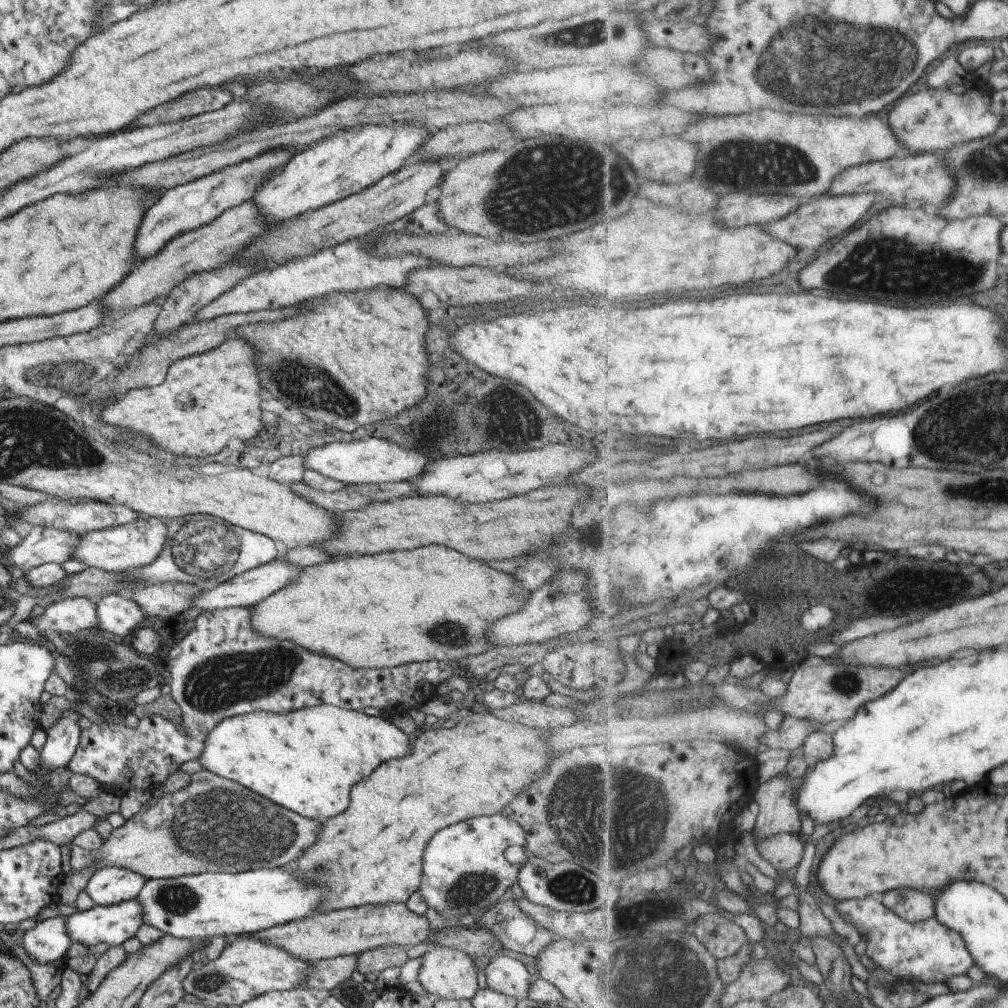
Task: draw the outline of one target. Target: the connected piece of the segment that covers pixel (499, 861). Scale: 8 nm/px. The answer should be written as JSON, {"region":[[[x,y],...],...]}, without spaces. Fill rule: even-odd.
{"region":[[[499,813],[441,828],[423,848],[421,880],[415,894],[421,896],[419,900],[427,908],[438,911],[446,925],[455,924],[463,914],[477,918],[516,883],[519,868],[528,860],[525,836],[517,822]]]}

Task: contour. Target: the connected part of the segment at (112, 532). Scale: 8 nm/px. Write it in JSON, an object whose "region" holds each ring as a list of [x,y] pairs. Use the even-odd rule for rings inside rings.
{"region":[[[141,516],[139,521],[134,523],[81,534],[71,558],[83,563],[87,568],[93,567],[105,572],[127,571],[147,566],[163,550],[166,524],[166,520]]]}

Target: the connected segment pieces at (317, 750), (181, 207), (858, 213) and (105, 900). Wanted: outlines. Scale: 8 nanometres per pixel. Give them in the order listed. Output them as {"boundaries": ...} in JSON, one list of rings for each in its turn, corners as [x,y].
{"boundaries":[[[[321,704],[287,714],[258,711],[225,718],[207,732],[197,761],[203,770],[261,794],[305,818],[331,818],[331,814],[335,816],[347,808],[353,784],[365,780],[379,764],[410,752],[407,740],[409,738],[388,719]]],[[[279,147],[275,150],[269,149],[267,152],[259,154],[257,158],[245,160],[245,162],[235,164],[235,166],[225,166],[219,172],[203,176],[195,182],[189,182],[189,184],[177,186],[173,190],[167,190],[147,210],[147,214],[141,220],[141,226],[139,226],[139,232],[137,232],[137,238],[135,238],[137,258],[151,256],[173,236],[177,236],[181,232],[187,232],[187,230],[193,230],[193,228],[199,228],[199,226],[205,226],[225,210],[241,204],[247,198],[251,198],[251,194],[254,194],[255,190],[275,172],[281,170],[293,156],[295,154],[285,147]]],[[[861,193],[858,195],[841,195],[832,197],[819,195],[805,200],[796,211],[789,212],[783,218],[774,220],[765,226],[765,230],[776,239],[782,240],[796,248],[800,253],[807,254],[807,250],[815,250],[823,246],[823,242],[829,242],[843,232],[861,224],[863,216],[869,212],[873,203],[877,202],[877,195],[873,193]]],[[[99,868],[89,878],[84,891],[94,906],[115,906],[135,899],[145,880],[125,868]]]]}

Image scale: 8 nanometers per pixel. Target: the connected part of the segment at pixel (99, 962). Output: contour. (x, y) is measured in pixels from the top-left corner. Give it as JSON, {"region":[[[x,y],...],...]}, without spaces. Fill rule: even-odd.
{"region":[[[121,946],[109,947],[109,949],[101,956],[96,956],[95,964],[93,968],[87,974],[87,980],[82,980],[81,988],[79,990],[79,1000],[77,1002],[83,1002],[85,998],[89,998],[95,990],[97,990],[101,980],[114,970],[123,962],[126,954]]]}

